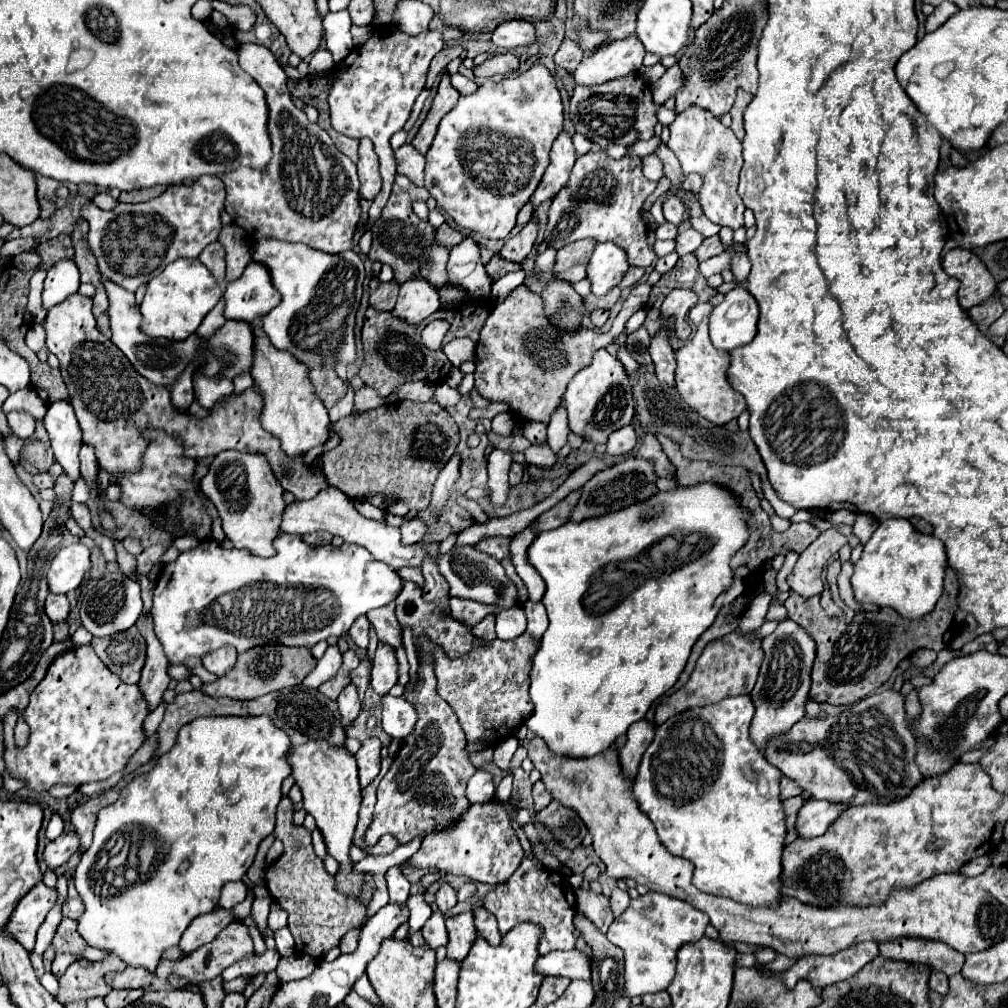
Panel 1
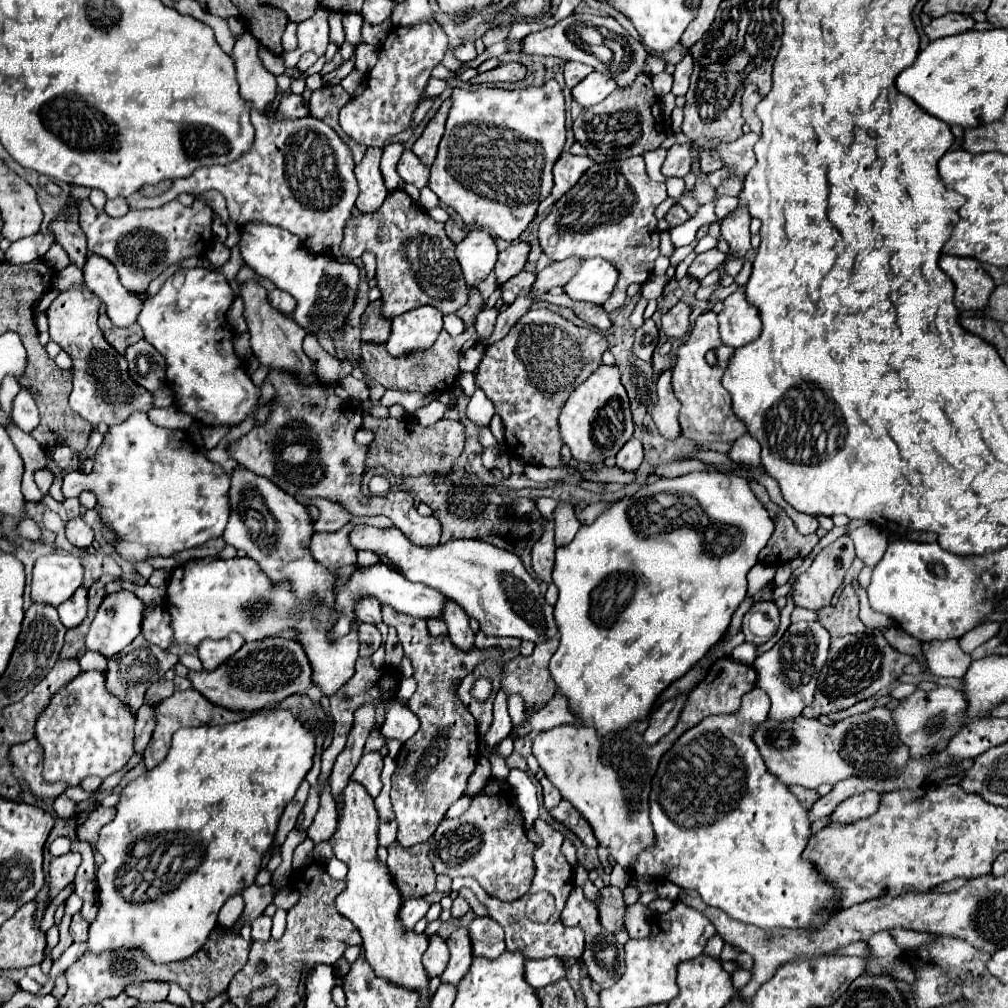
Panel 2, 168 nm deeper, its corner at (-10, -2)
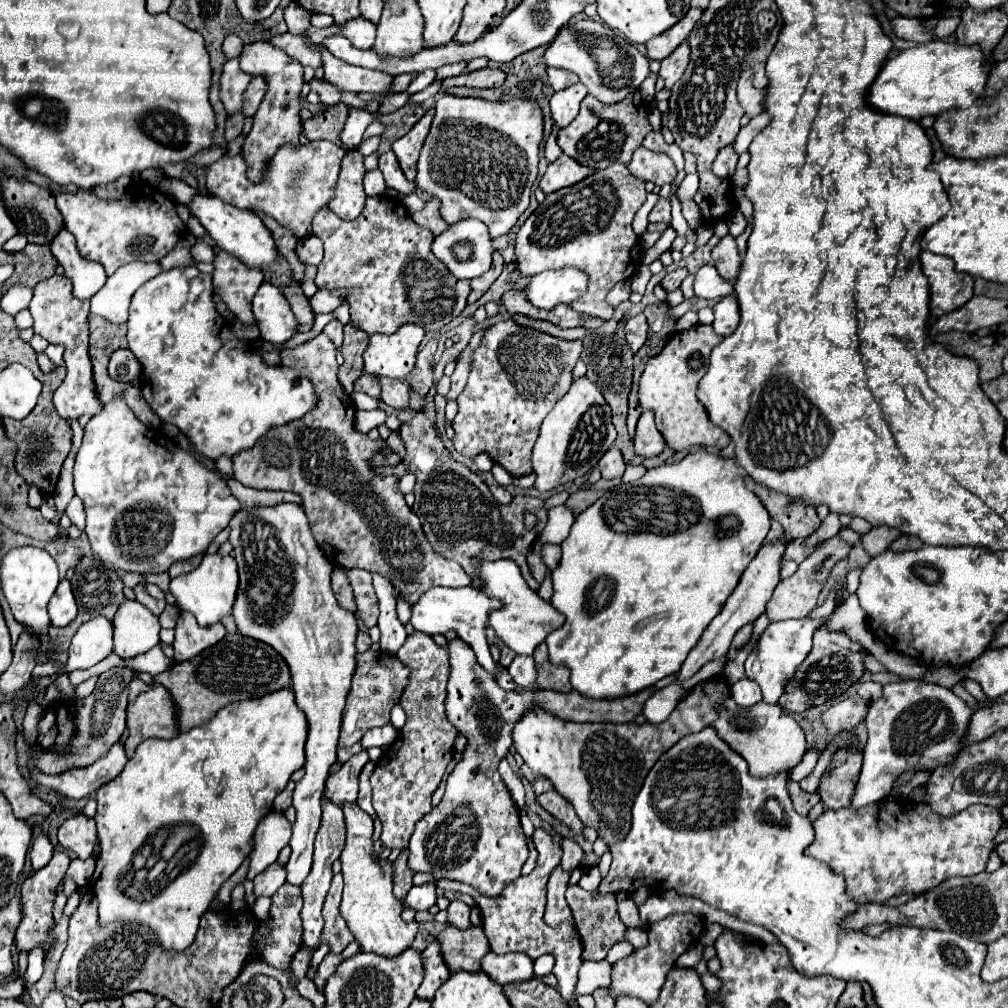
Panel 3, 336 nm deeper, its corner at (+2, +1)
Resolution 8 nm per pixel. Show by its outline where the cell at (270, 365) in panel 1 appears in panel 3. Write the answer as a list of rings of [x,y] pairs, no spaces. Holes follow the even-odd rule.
[[[224,250],[214,258],[214,290],[226,302],[230,312],[244,324],[256,326],[252,314],[252,298],[258,292],[264,274],[258,268],[246,268],[238,258],[226,254]]]

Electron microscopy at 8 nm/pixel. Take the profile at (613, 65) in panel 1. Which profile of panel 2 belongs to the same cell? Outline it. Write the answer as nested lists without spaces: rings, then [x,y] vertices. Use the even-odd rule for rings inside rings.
[[[594,71],[572,89],[572,97],[578,105],[582,105],[586,109],[586,107],[592,107],[592,105],[600,103],[602,99],[606,99],[614,89],[616,89],[614,79],[606,79],[606,75]]]

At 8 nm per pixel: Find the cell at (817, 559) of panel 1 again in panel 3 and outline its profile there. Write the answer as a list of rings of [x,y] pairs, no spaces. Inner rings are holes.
[[[838,536],[834,538],[828,538],[824,540],[822,544],[818,544],[814,548],[814,552],[798,566],[798,570],[786,578],[786,580],[780,580],[780,584],[776,586],[768,606],[766,606],[766,614],[772,622],[778,622],[778,620],[788,620],[788,618],[804,618],[814,606],[816,606],[816,600],[832,572],[832,568],[836,566],[836,562],[840,562],[842,558],[848,558],[848,552],[850,552],[850,546],[840,540]]]

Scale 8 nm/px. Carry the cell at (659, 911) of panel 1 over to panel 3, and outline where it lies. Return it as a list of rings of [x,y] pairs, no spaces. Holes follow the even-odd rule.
[[[690,912],[670,914],[664,920],[650,924],[648,926],[648,946],[636,948],[630,956],[612,964],[608,994],[614,1000],[618,996],[634,996],[634,998],[644,1000],[646,1004],[654,1004],[654,1000],[658,1000],[658,996],[660,996],[668,970],[674,966],[676,958],[696,942],[696,934],[700,938],[702,932],[704,932],[704,920],[700,920],[698,916],[694,916]]]

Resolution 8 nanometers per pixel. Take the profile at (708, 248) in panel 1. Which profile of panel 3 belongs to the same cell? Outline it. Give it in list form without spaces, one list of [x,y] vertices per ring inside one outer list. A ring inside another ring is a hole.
[[[676,268],[674,272],[668,272],[668,274],[662,278],[662,286],[664,286],[668,292],[672,292],[672,290],[676,290],[676,288],[680,286],[680,282],[682,282],[686,276],[688,276],[688,270],[686,270],[686,268]]]

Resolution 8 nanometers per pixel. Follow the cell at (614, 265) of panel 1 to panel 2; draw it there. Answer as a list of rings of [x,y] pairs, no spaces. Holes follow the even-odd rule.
[[[586,259],[574,277],[562,287],[572,301],[588,301],[602,305],[610,297],[614,283],[618,281],[618,271],[610,267],[604,259]]]

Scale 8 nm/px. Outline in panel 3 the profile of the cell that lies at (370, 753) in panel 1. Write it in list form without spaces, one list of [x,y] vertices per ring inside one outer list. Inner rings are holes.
[[[364,750],[354,754],[346,764],[342,764],[342,768],[336,774],[328,776],[324,796],[336,802],[338,806],[342,806],[344,802],[356,802],[358,774],[366,762],[368,762],[368,754]]]

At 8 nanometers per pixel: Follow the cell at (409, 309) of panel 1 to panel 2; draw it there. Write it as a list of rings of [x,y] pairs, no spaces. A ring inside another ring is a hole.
[[[418,307],[394,319],[392,325],[386,351],[392,357],[404,357],[416,351],[426,351],[436,341],[442,331],[442,315],[438,315],[434,307]]]

